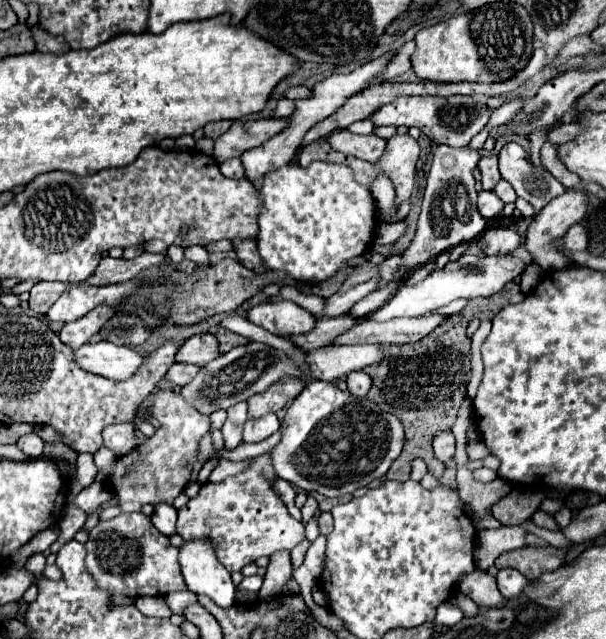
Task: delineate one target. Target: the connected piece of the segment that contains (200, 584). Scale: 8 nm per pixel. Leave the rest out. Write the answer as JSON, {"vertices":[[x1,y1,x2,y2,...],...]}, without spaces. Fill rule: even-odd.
{"vertices":[[191,541,185,543,179,549,179,563,181,563,181,571,183,571,183,579,187,583,187,589,193,591,195,595,207,595,213,603,217,603,219,607,231,607,235,603,235,593,237,587,231,581,231,573,217,561,213,547,209,541]]}

